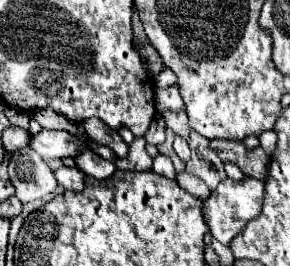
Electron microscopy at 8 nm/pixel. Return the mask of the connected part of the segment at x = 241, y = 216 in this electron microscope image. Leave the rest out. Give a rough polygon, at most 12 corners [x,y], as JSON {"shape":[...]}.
{"shape":[[224,179],[204,201],[222,245],[260,215],[264,183]]}

